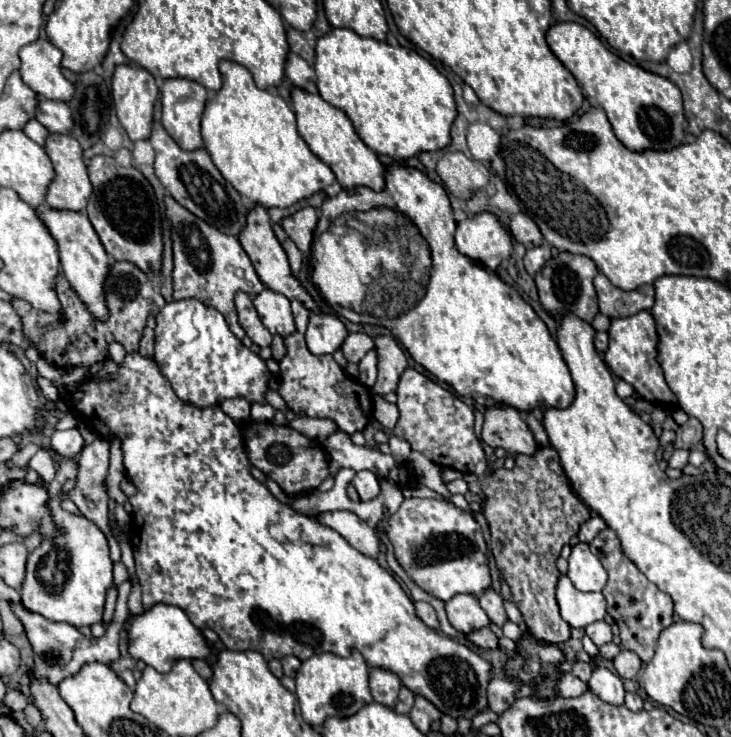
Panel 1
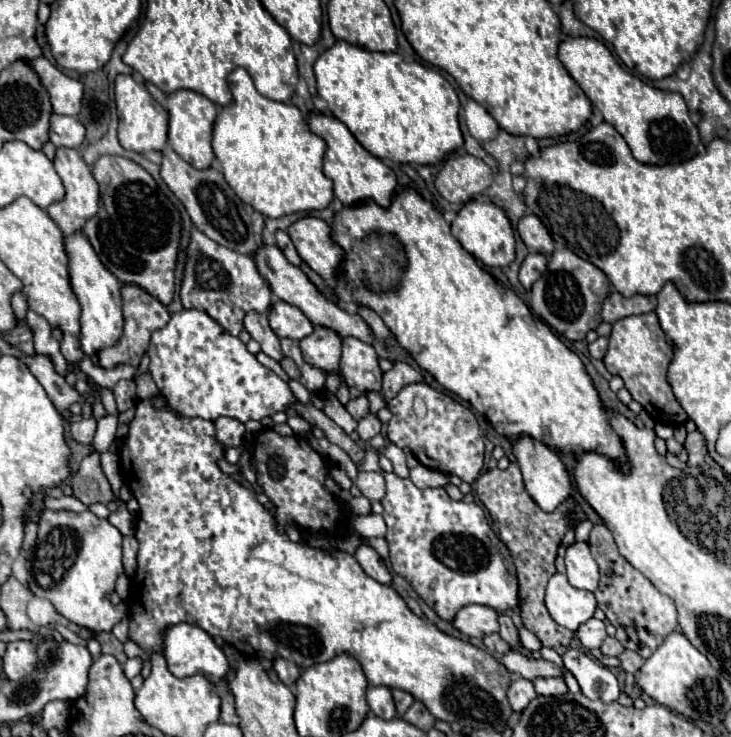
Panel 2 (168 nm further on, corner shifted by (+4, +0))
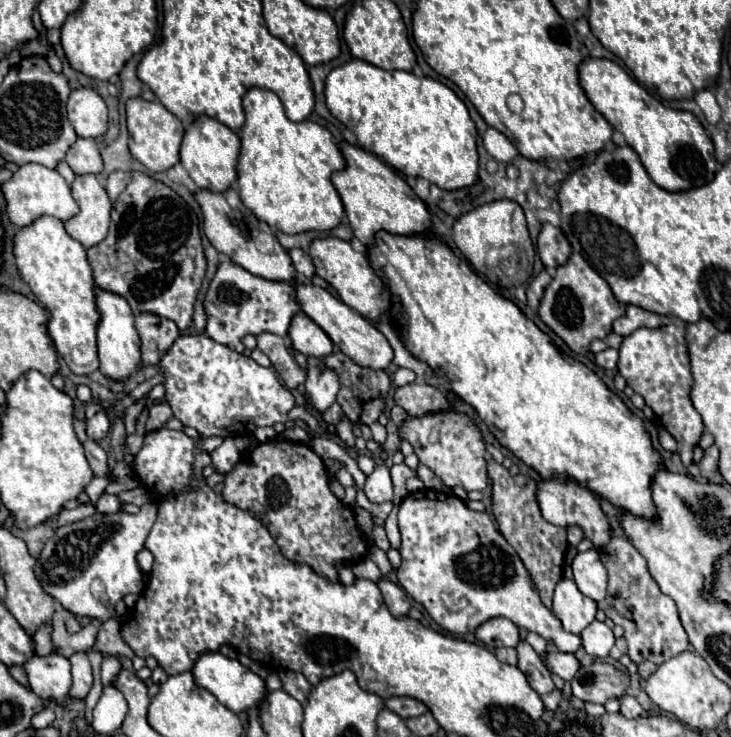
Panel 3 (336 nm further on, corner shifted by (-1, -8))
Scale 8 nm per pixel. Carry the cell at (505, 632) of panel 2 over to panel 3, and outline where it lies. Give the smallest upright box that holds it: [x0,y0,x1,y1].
[515,640,555,696]

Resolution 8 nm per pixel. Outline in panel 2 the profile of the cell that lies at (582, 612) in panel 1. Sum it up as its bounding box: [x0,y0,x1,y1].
[546,572,596,632]

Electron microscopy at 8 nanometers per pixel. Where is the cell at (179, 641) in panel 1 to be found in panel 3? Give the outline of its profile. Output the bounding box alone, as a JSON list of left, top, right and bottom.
[193,652,267,712]

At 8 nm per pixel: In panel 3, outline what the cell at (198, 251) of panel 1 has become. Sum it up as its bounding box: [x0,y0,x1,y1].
[203,260,299,350]

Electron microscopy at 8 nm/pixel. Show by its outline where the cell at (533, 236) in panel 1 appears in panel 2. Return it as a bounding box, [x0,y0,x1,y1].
[518,214,554,256]

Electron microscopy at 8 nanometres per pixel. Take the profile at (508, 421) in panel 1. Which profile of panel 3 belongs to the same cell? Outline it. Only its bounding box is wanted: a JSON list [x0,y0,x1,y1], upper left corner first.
[537,476,611,548]

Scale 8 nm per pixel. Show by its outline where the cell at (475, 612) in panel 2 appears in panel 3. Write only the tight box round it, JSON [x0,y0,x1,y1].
[475,618,519,650]

